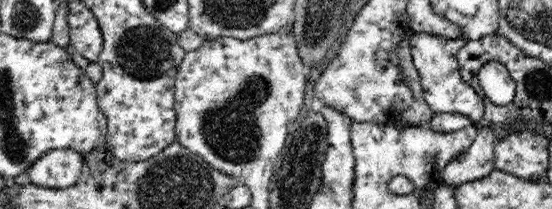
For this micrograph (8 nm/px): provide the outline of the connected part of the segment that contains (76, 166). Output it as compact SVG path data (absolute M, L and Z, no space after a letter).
M53 149L41 155L28 170L31 184L48 189L66 189L80 179L84 156L72 149Z

